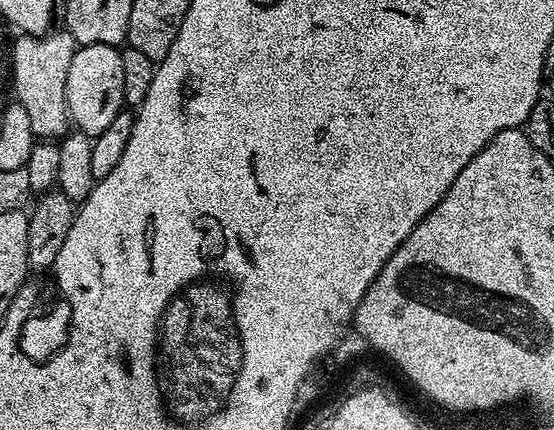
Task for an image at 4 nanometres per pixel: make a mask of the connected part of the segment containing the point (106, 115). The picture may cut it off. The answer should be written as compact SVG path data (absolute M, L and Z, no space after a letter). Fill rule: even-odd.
M107 44L80 47L75 56L71 56L71 68L67 72L67 108L70 123L80 133L96 136L111 125L111 120L119 116L124 106L121 50Z

